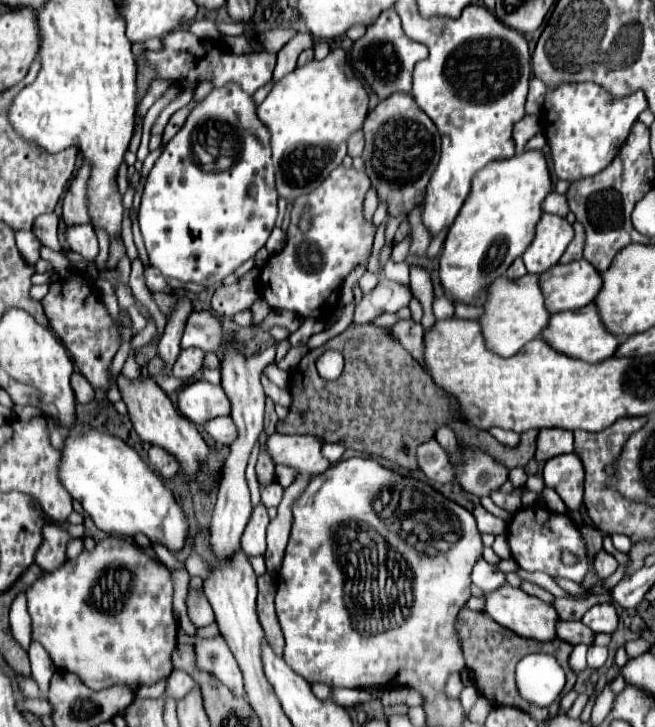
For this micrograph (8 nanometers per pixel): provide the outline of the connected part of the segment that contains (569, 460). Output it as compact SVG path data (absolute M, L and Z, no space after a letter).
M573 453L549 459L543 469L545 485L555 489L571 513L583 503L583 465Z

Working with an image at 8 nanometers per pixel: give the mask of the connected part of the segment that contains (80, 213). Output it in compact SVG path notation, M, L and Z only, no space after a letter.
M85 161L77 175L71 179L69 189L63 199L63 221L65 227L85 225L89 223L89 209L87 209L87 181L91 175L91 165Z

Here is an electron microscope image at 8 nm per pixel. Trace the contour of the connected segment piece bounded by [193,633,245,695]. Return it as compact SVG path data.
M221 633L211 639L199 639L193 645L193 651L195 651L197 669L215 675L223 685L235 691L235 695L245 693L239 665Z

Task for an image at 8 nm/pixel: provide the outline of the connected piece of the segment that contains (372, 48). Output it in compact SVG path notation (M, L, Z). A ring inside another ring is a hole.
M395 9L383 11L375 25L367 29L367 33L353 43L351 63L355 71L369 83L369 87L377 93L379 99L387 99L391 93L409 93L411 91L411 75L413 67L419 59L427 57L427 47L409 39L401 29L401 19Z

